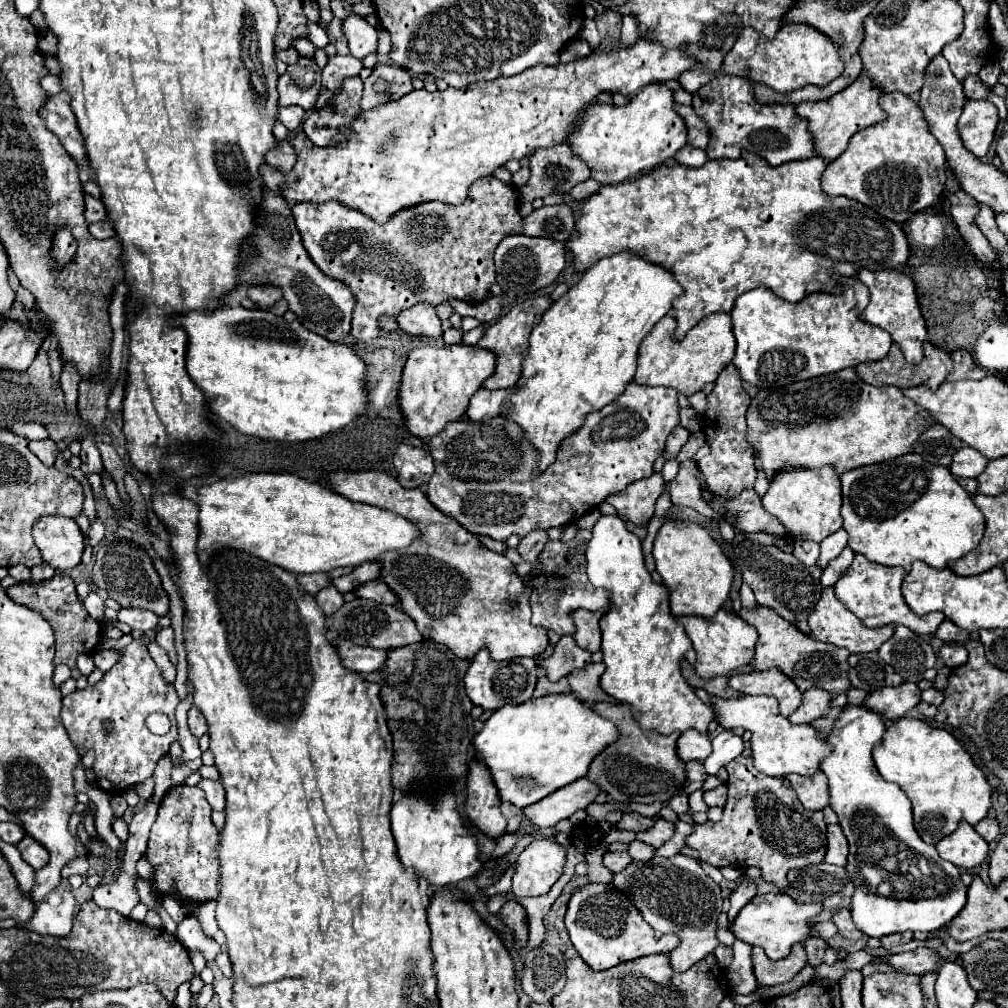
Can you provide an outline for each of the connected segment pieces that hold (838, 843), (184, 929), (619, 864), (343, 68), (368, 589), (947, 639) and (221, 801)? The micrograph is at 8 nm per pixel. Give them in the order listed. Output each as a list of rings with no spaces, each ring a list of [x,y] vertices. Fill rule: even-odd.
[[[829,825],[827,827],[827,853],[825,853],[823,861],[843,867],[847,863],[847,853],[849,853],[849,845],[847,845],[847,839],[845,839],[841,827]]]
[[[191,914],[177,926],[177,938],[189,950],[198,949],[202,952],[207,961],[215,961],[219,955],[219,945],[213,939],[206,937],[196,919]]]
[[[619,851],[619,853],[605,853],[603,855],[603,865],[609,869],[609,871],[613,871],[613,873],[617,873],[617,871],[623,871],[629,863],[631,863],[633,859],[627,855],[627,851]]]
[[[333,55],[327,59],[327,65],[323,69],[323,87],[315,101],[315,109],[321,109],[325,105],[325,97],[339,91],[341,81],[347,77],[355,77],[361,71],[361,61],[353,59],[351,55]]]
[[[375,579],[375,581],[369,581],[365,583],[365,587],[357,587],[357,591],[353,591],[357,597],[363,597],[363,599],[371,599],[371,601],[377,601],[377,603],[387,603],[387,605],[399,605],[397,597],[391,593],[391,589],[381,581],[381,579]]]
[[[945,619],[945,621],[939,625],[935,637],[939,637],[943,643],[955,643],[955,641],[965,643],[965,641],[969,639],[969,631],[961,629],[961,627],[957,627],[953,621]]]
[[[203,779],[199,783],[199,787],[205,791],[207,795],[207,801],[209,805],[215,809],[215,811],[223,811],[225,809],[225,789],[219,781],[211,781],[211,779]]]

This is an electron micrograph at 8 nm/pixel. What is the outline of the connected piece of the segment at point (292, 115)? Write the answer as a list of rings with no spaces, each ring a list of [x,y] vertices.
[[[291,105],[291,107],[281,107],[279,109],[279,121],[287,127],[287,129],[297,129],[303,121],[303,115],[305,111],[297,105]]]

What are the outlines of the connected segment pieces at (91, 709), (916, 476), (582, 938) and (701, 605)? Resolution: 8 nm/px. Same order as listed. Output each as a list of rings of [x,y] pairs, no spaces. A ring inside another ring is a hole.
[[[133,641],[121,649],[119,663],[107,671],[99,683],[63,699],[61,717],[75,747],[95,751],[93,769],[97,773],[99,789],[105,793],[121,793],[151,777],[157,761],[167,755],[169,745],[177,739],[177,703],[179,697],[175,687],[163,681],[147,647],[141,641]],[[155,711],[165,713],[171,719],[167,735],[155,735],[145,727],[145,717]]]
[[[915,453],[843,473],[841,493],[841,517],[843,529],[849,535],[849,547],[853,549],[853,553],[861,553],[869,561],[879,565],[903,567],[905,571],[909,571],[911,563],[915,559],[921,559],[935,569],[943,569],[949,561],[955,561],[973,551],[985,533],[983,513],[975,507],[969,493],[955,481],[949,469],[925,463],[921,455]]]
[[[601,883],[583,885],[571,895],[565,915],[565,927],[573,947],[577,949],[581,959],[593,969],[611,969],[637,957],[671,953],[679,943],[677,935],[671,933],[655,939],[653,929],[641,919],[641,913],[635,909],[635,905],[611,885]]]
[[[673,519],[665,521],[653,543],[653,559],[665,587],[669,589],[669,605],[675,617],[679,615],[715,615],[729,599],[733,583],[733,565],[721,553],[719,543],[697,523]]]

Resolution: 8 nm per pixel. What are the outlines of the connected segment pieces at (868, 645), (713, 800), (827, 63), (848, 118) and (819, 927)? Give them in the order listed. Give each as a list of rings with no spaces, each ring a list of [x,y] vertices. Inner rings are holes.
[[[833,587],[823,589],[817,607],[809,615],[809,627],[811,627],[813,637],[817,641],[825,641],[825,643],[831,643],[831,645],[837,645],[837,647],[845,647],[849,653],[877,651],[895,633],[895,625],[885,625],[885,627],[875,627],[875,629],[865,627],[861,623],[861,619],[857,619],[843,603],[837,601],[837,597],[833,593]]]
[[[719,785],[711,791],[705,791],[703,793],[703,799],[709,807],[723,807],[725,801],[727,801],[727,785]]]
[[[787,23],[781,27],[781,31],[777,31],[773,41],[745,27],[739,33],[733,49],[727,53],[721,71],[745,77],[751,83],[761,83],[781,95],[787,95],[805,85],[829,85],[843,73],[843,63],[837,55],[837,45],[833,45],[823,33],[801,23]]]
[[[865,71],[843,91],[835,93],[833,97],[825,99],[825,101],[807,101],[807,103],[799,103],[795,105],[797,115],[801,119],[807,119],[807,129],[813,135],[813,145],[815,145],[815,155],[823,157],[825,161],[835,161],[845,149],[849,139],[865,129],[871,127],[879,121],[885,119],[883,109],[879,107],[879,97],[881,97],[881,89],[871,85],[871,79],[865,75]]]
[[[825,921],[825,923],[811,923],[809,929],[811,929],[811,935],[813,935],[813,937],[823,937],[825,941],[831,939],[833,935],[837,935],[837,929],[835,929],[835,925],[833,925],[831,921]]]

